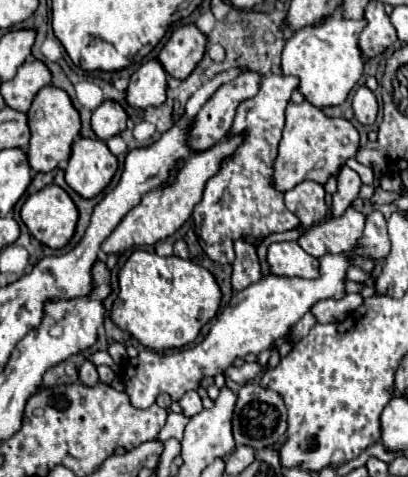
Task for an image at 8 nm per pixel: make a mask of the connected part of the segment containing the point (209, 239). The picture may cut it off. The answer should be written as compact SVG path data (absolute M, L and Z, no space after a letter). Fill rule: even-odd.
M263 76L259 92L237 108L231 132L243 134L245 140L231 158L221 162L219 172L207 180L203 198L193 210L199 244L205 254L219 264L233 262L233 240L237 238L267 238L269 234L287 232L299 226L299 218L285 208L283 194L271 186L277 144L285 126L285 106L297 86L299 78L295 76Z

